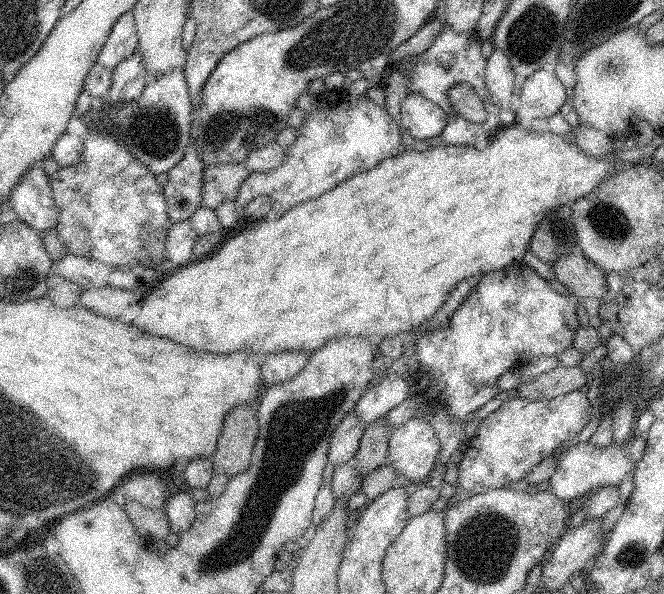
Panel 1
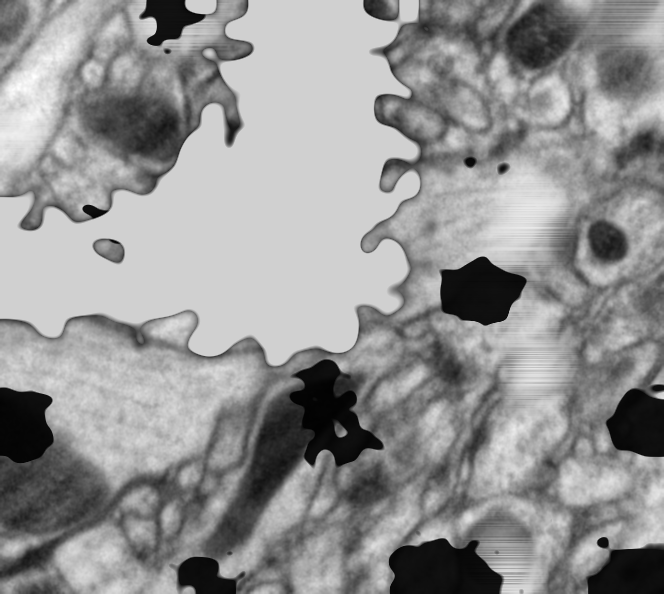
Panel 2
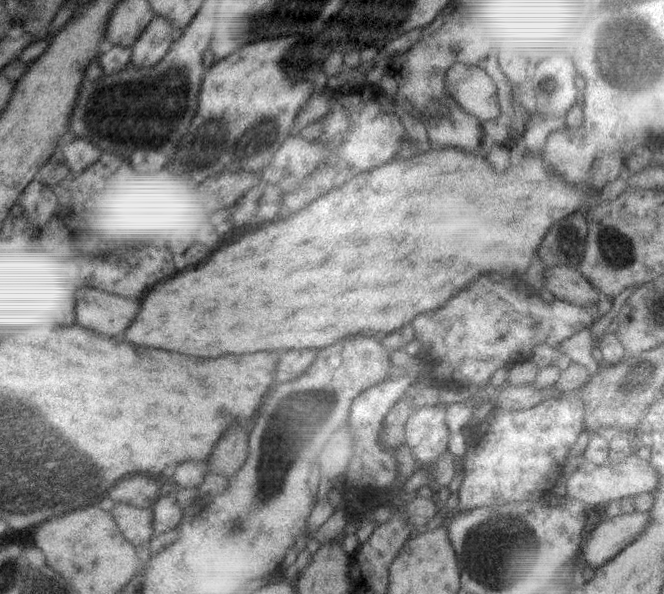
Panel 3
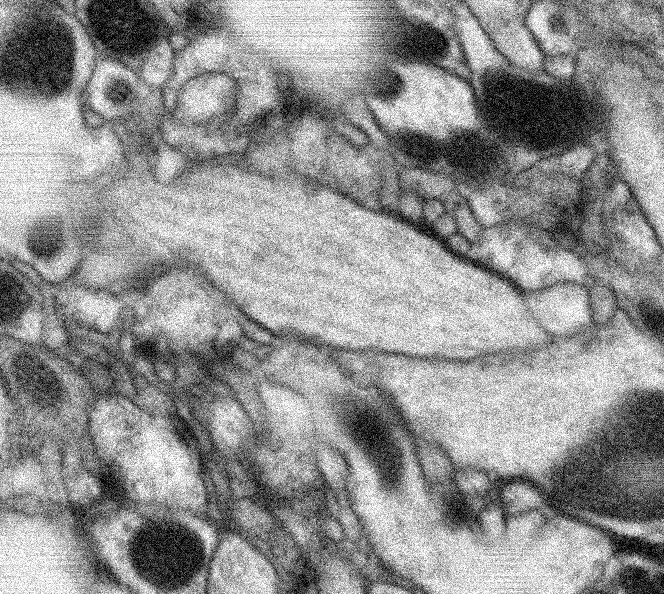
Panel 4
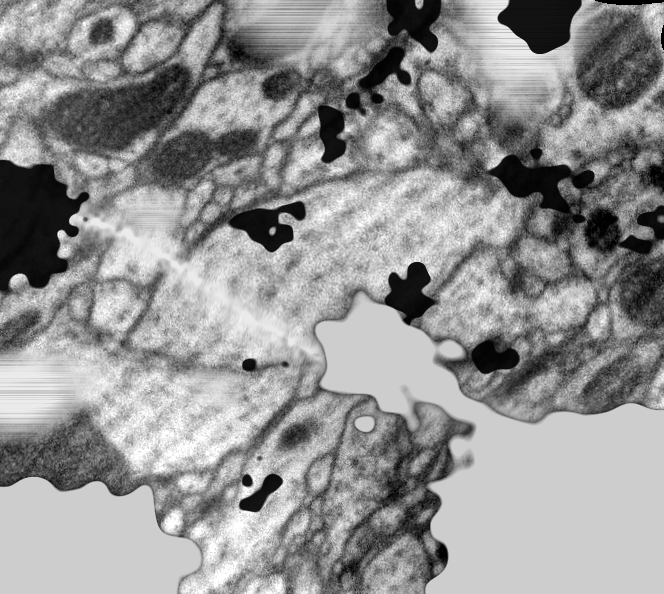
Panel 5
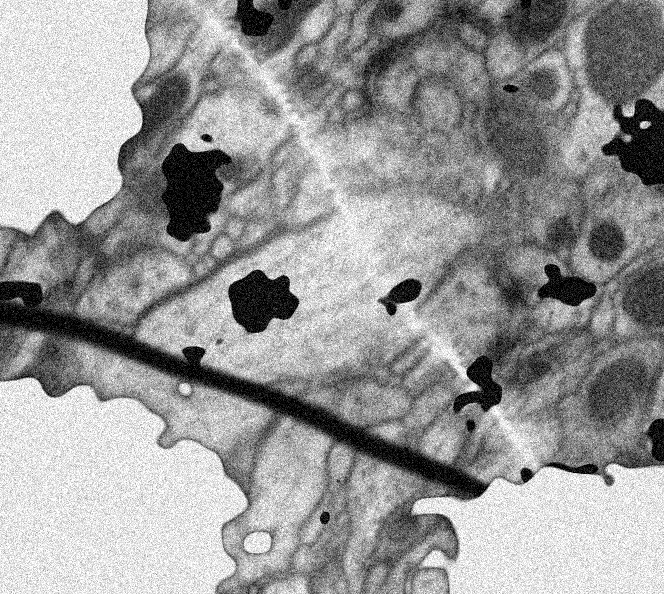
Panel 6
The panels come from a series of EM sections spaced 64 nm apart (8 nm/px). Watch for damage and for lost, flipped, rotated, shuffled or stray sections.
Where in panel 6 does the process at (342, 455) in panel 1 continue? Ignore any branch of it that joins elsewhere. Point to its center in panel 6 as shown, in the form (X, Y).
(342, 459)

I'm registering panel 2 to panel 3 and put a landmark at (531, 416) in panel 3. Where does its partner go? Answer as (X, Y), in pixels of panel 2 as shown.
(528, 410)

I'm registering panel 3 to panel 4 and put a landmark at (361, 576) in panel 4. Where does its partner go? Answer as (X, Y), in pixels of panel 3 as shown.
(303, 577)

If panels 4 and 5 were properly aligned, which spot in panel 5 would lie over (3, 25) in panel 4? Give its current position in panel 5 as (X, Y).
(645, 30)

